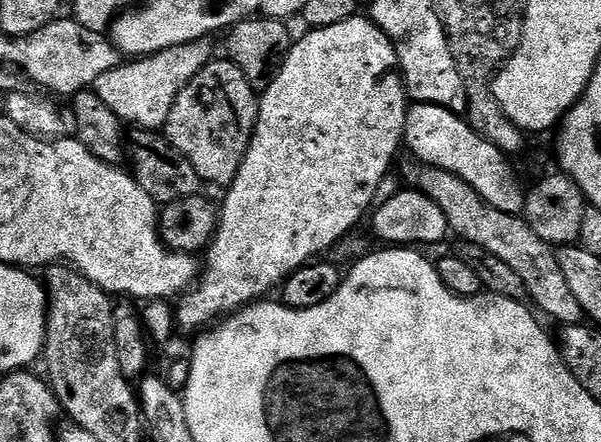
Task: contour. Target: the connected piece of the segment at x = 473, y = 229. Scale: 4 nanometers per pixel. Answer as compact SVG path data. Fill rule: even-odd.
M421 164L412 173L411 184L425 193L446 215L446 223L453 234L457 233L464 241L485 249L492 259L506 263L526 285L531 297L531 304L540 309L579 310L575 299L573 282L569 274L564 274L560 261L556 258L557 250L543 242L531 229L523 216L506 214L498 211L483 201L482 196L469 183L448 170L436 169L434 166Z

